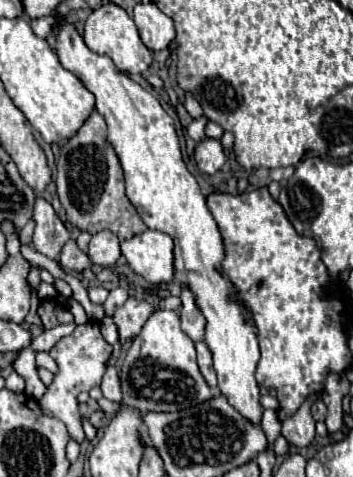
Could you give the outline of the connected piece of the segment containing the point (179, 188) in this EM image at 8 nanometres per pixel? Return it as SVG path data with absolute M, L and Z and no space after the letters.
M69 24L59 28L57 54L61 66L73 72L97 100L97 110L107 122L109 142L115 148L115 154L121 160L125 172L129 202L137 208L147 228L165 232L175 242L175 278L181 286L193 292L195 302L207 320L205 344L213 352L217 390L243 418L259 426L263 406L259 402L261 392L255 380L255 368L259 362L257 326L253 322L251 310L241 300L237 300L237 288L223 270L223 238L207 208L207 200L201 194L197 180L181 158L173 118L161 108L153 94L117 70L109 56L91 52L77 30Z

